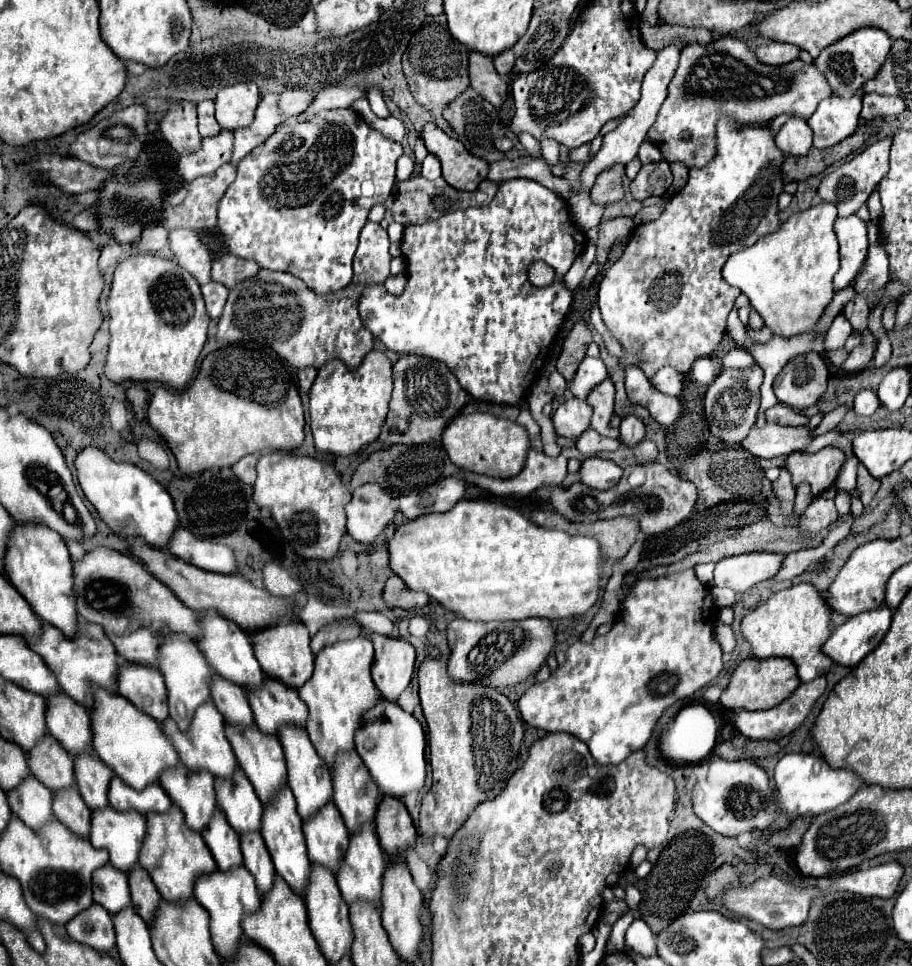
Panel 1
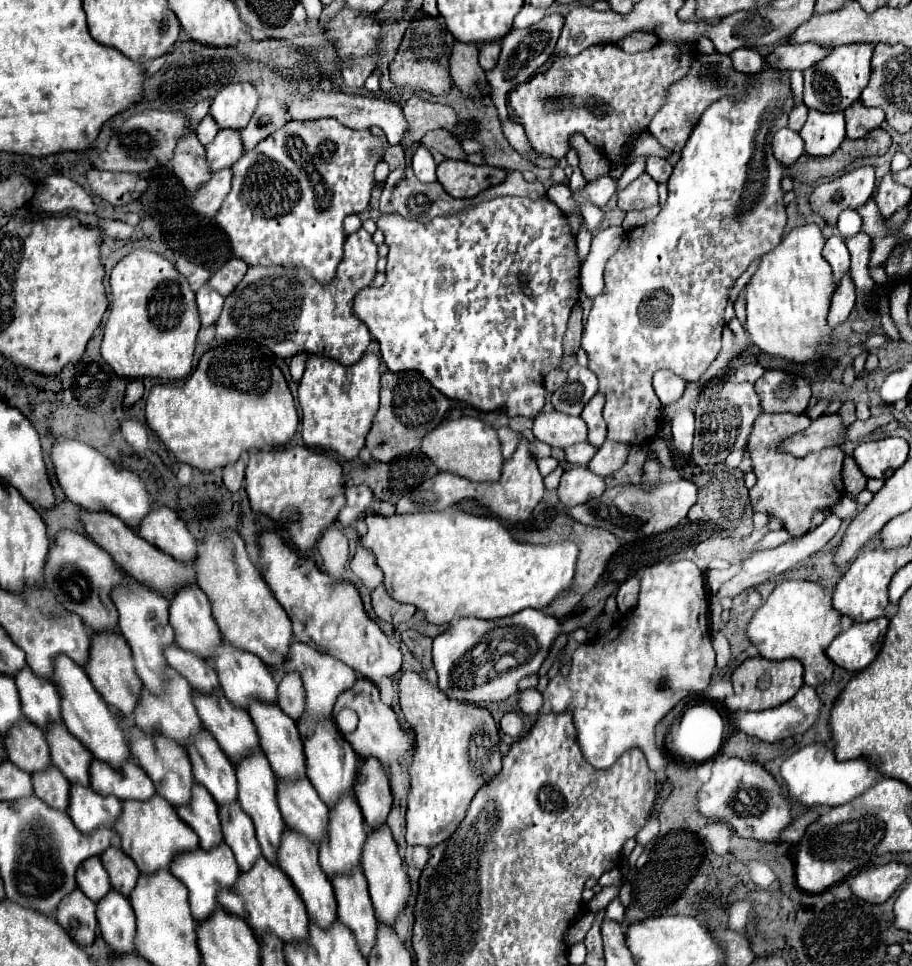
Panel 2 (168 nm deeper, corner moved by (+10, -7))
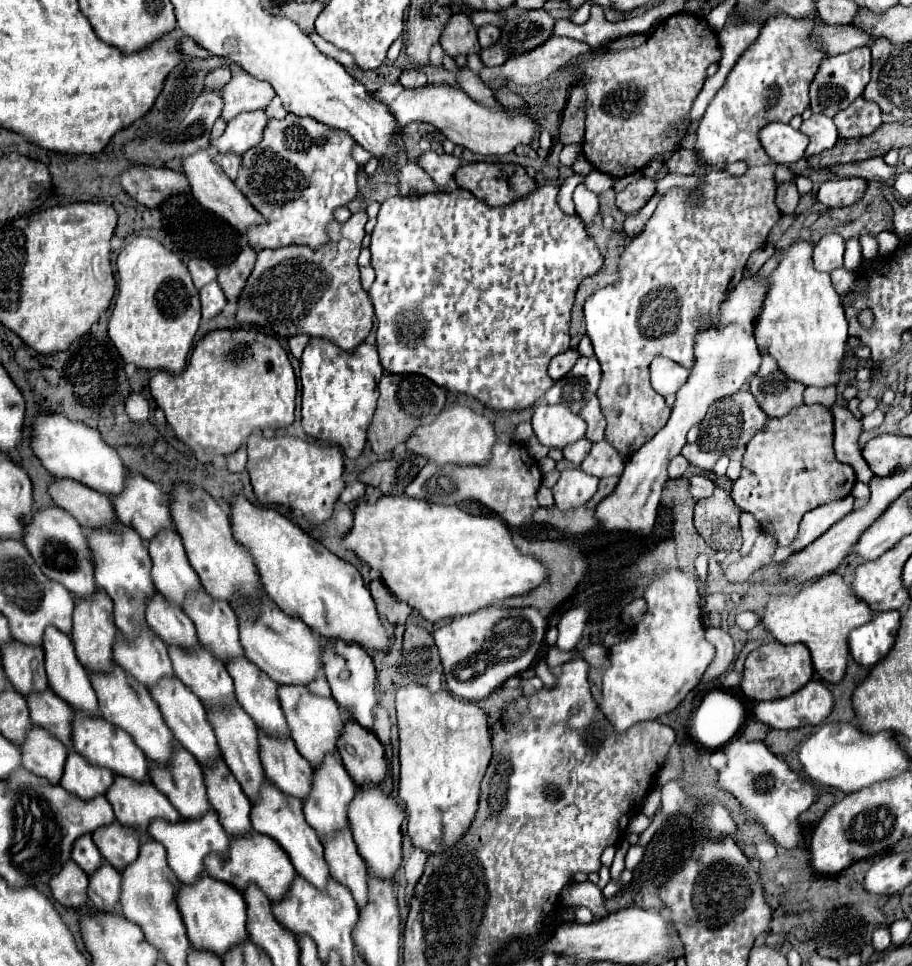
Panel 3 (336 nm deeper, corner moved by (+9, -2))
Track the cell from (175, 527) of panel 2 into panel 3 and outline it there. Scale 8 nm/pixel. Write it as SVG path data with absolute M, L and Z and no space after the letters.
M128 472L124 492L110 500L114 512L118 512L118 520L136 528L144 540L154 538L162 528L174 526L166 494L162 494L156 482L144 478L140 472Z

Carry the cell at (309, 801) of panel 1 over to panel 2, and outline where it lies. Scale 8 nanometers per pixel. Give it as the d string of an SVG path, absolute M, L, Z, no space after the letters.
M253 703L249 705L249 715L257 727L259 733L259 741L261 741L261 749L265 753L265 757L271 763L271 769L275 771L279 781L295 781L305 777L307 767L305 767L305 751L303 751L303 741L297 729L297 723L285 715L281 709L277 709L275 705L261 705L261 703Z

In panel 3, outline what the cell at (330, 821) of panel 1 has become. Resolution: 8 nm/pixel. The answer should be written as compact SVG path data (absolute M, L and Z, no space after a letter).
M258 728L260 740L262 740L262 766L266 768L266 778L276 784L284 794L290 794L298 800L304 800L310 792L312 786L312 768L308 764L306 758L300 756L300 752L296 752L296 746L292 740L270 740L270 736L266 736L266 732L262 732L262 728Z

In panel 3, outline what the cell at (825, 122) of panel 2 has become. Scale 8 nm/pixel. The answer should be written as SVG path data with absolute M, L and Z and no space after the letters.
M812 114L808 120L802 122L800 132L810 138L810 144L806 148L806 156L820 154L820 152L832 148L836 144L836 140L838 140L834 120L824 116L824 114Z

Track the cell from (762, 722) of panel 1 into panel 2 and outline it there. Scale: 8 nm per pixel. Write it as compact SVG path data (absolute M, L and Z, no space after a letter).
M803 685L799 689L799 693L789 699L787 703L779 705L779 707L773 707L773 709L765 709L765 711L757 711L757 713L735 713L733 715L733 723L739 731L747 733L749 737L757 737L765 743L777 743L781 739L787 739L787 737L795 737L795 735L803 735L817 719L819 715L819 707L821 707L821 701L815 693L813 687L809 685Z

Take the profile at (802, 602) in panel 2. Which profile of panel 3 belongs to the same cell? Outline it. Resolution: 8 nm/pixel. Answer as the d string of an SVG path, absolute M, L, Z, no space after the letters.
M830 572L820 576L816 582L802 588L794 596L784 594L770 598L762 622L778 642L806 644L812 654L814 670L820 674L820 678L826 682L840 682L846 674L846 666L850 658L848 636L854 628L870 622L874 614L876 612L872 608L866 608L866 604L862 604L858 596L850 592L850 584L846 584L840 574Z

